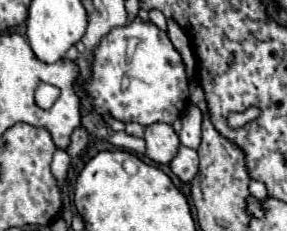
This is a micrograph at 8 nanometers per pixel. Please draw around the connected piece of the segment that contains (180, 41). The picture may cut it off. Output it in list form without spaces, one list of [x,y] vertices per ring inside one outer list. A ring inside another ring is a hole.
[[[169,20],[167,24],[169,24],[169,38],[171,38],[171,42],[173,42],[175,50],[181,54],[183,64],[185,64],[185,72],[187,72],[189,82],[191,82],[191,80],[193,80],[193,76],[195,76],[195,56],[193,56],[191,42],[189,42],[189,38],[187,38],[185,30],[181,30],[173,20]]]

